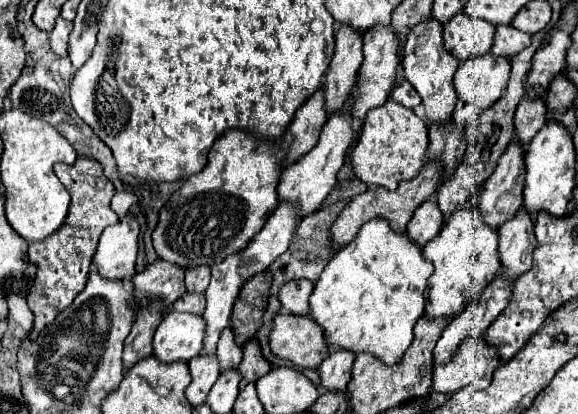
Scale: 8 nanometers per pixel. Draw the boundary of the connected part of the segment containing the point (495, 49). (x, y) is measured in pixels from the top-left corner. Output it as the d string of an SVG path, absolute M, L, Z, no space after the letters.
M510 24L506 28L496 28L494 34L494 44L490 48L490 52L494 56L504 56L504 58L512 58L518 52L522 52L526 46L530 46L530 36L526 36L524 32L518 32L516 28L512 28Z

